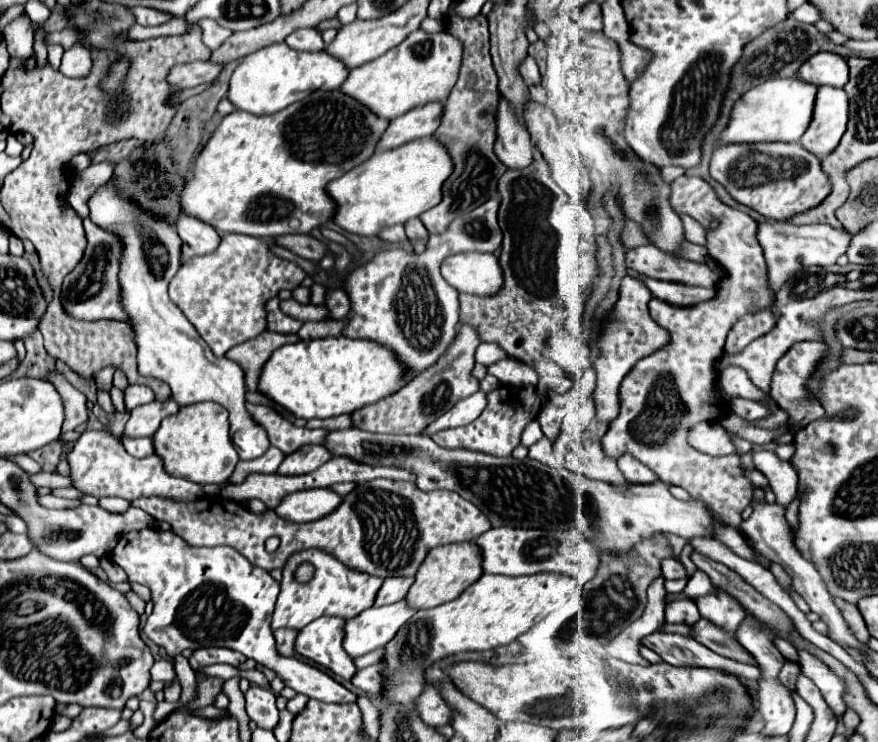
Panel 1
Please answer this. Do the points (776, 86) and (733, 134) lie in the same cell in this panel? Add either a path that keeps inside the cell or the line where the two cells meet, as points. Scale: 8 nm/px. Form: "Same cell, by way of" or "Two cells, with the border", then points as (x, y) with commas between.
Same cell, by way of (760, 112)

